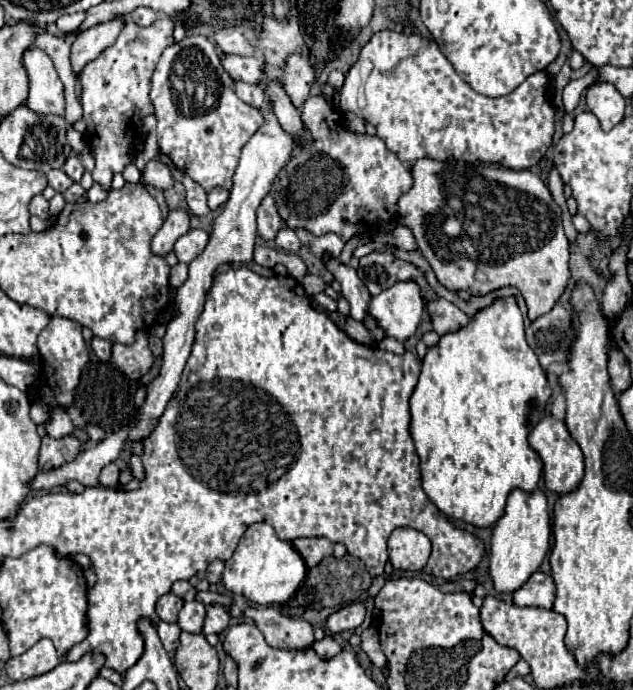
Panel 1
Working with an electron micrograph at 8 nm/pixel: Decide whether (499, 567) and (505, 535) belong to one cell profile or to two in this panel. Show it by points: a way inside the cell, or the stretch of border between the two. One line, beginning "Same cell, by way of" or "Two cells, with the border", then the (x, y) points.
Same cell, by way of (501, 551)

